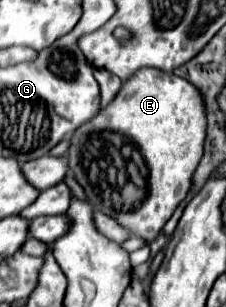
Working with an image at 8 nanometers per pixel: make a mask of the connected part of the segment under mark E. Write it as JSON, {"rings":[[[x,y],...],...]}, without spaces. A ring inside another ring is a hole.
{"rings":[[[141,69],[123,83],[107,109],[73,133],[67,159],[95,211],[113,215],[133,235],[153,241],[191,189],[191,177],[203,157],[205,129],[205,99],[193,83],[175,73]],[[131,141],[145,163],[145,179],[135,189],[131,189],[129,169]]]}

